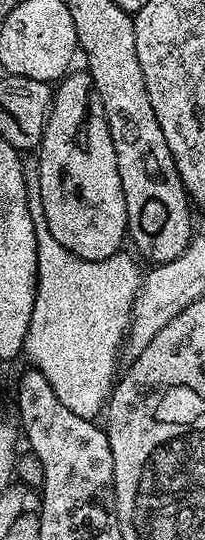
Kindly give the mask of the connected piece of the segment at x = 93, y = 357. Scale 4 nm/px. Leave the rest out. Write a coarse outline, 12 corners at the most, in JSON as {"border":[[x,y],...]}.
{"border":[[23,164],[38,286],[24,353],[94,419],[142,281],[126,251],[56,243]]}

